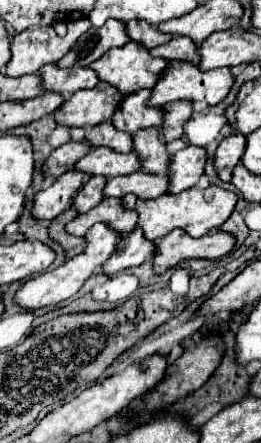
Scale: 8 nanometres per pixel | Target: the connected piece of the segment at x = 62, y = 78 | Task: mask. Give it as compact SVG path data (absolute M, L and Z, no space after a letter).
M56 63L44 65L42 71L42 89L62 93L70 97L78 89L90 89L98 83L98 75L90 67L74 67L74 69L58 69Z

